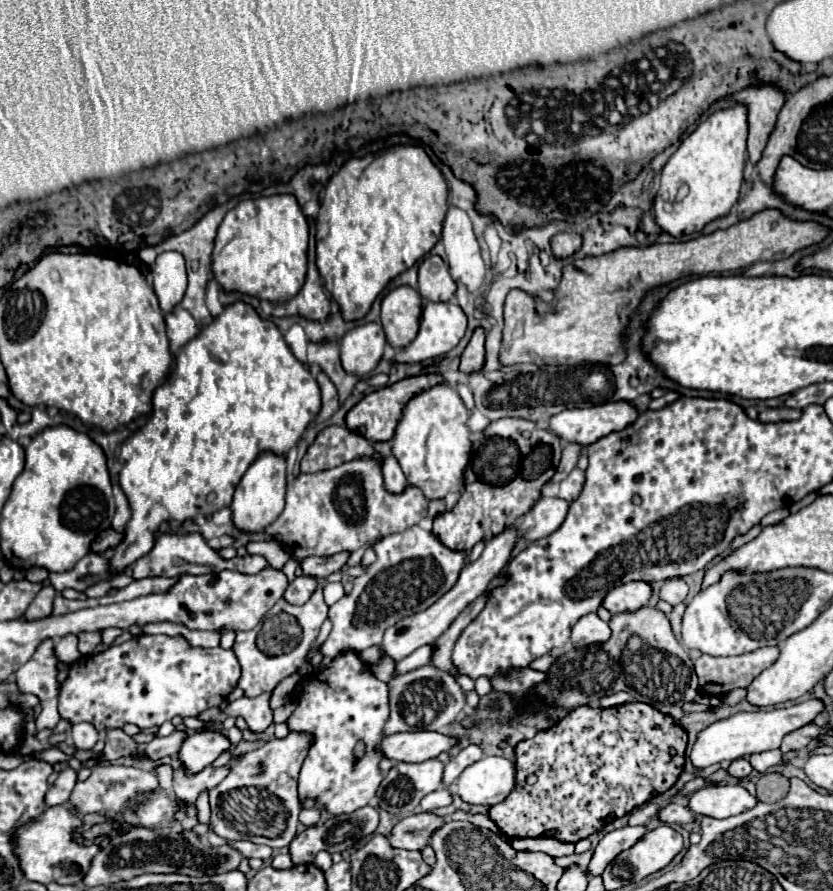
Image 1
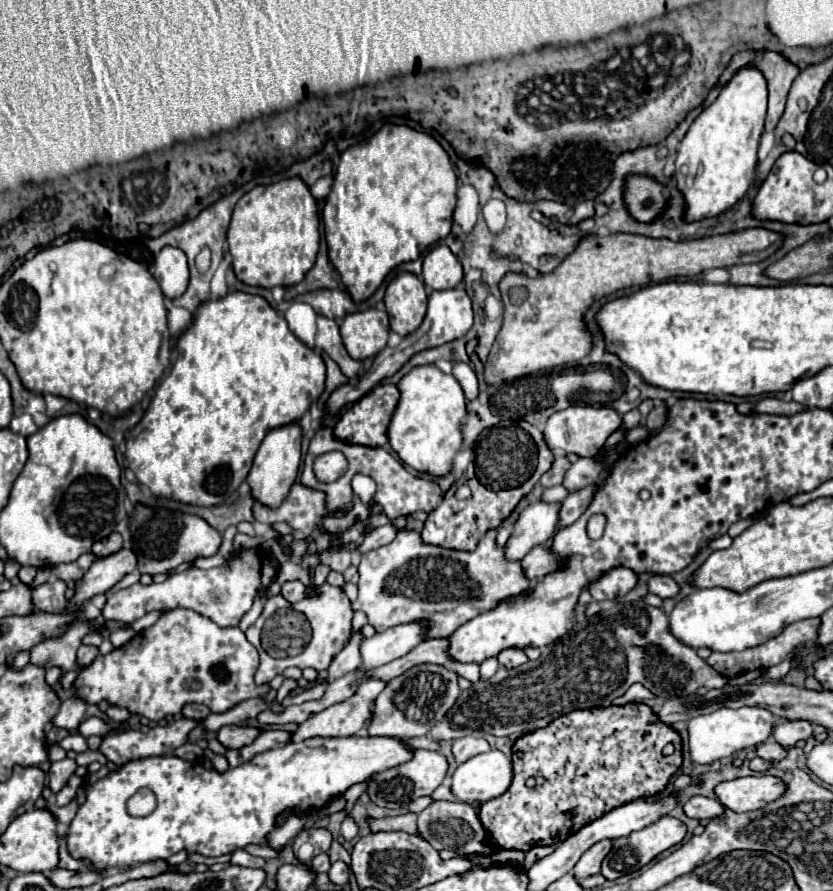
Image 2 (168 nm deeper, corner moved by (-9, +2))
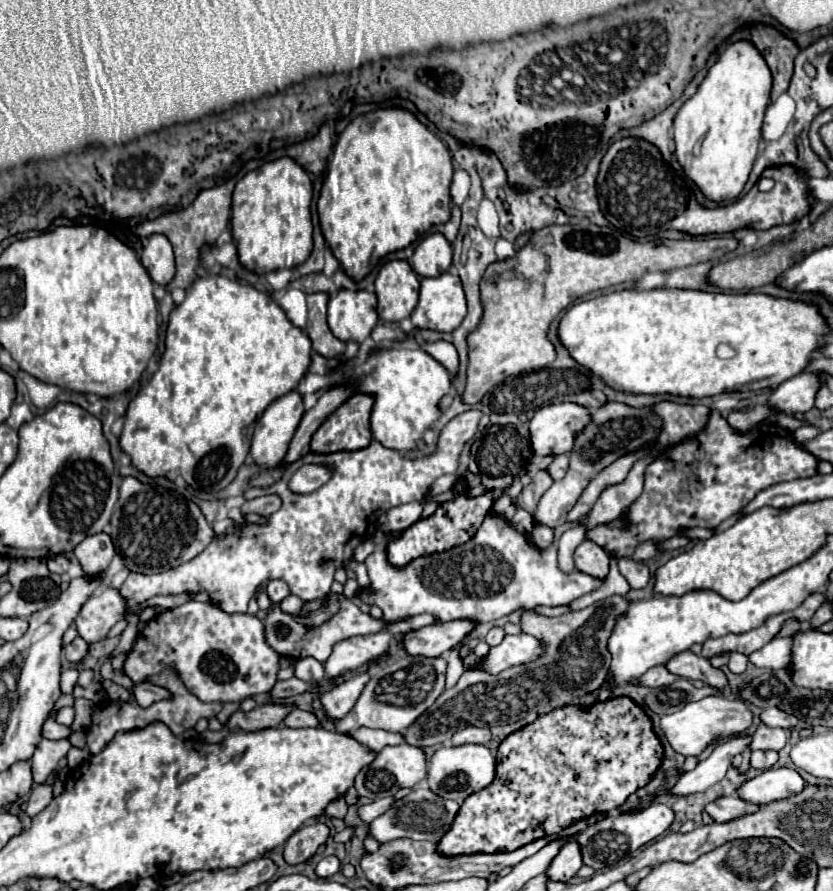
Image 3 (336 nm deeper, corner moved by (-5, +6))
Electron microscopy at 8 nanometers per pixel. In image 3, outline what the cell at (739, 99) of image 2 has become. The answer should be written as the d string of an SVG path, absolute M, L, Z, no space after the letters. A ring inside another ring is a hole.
M739 40L719 54L697 92L677 110L673 128L679 164L709 200L729 202L741 194L757 158L771 86L773 78L765 58L753 42Z

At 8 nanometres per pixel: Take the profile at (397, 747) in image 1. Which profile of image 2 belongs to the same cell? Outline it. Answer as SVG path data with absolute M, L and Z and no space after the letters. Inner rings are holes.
M349 736L309 738L297 744L287 742L283 748L257 754L251 762L239 768L229 768L225 774L219 774L217 770L205 770L201 760L185 762L175 756L127 762L117 772L97 780L87 788L87 800L67 830L67 850L73 858L91 860L103 872L111 866L129 866L137 862L169 858L183 848L203 856L229 854L243 848L245 844L265 844L265 836L275 828L273 822L279 810L289 808L295 814L313 814L315 810L321 810L331 798L341 796L349 786L363 782L377 772L399 766L411 758L413 748L409 748L401 738ZM139 788L149 788L157 796L157 808L143 818L135 818L127 812L127 800Z

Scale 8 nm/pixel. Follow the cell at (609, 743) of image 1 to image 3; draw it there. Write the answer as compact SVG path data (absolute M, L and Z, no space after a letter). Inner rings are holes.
M609 698L605 702L595 702L595 706L591 706L591 710L583 710L581 706L563 706L563 708L557 708L549 714L543 714L539 716L533 724L527 724L525 728L509 734L499 750L497 750L497 774L495 774L495 780L471 794L465 798L465 802L461 804L451 828L443 834L443 838L437 842L437 852L443 854L443 856L467 856L467 854L477 854L477 852L483 852L483 854L493 854L493 852L513 852L537 838L543 838L543 836L557 836L561 834L565 828L573 826L575 822L579 820L585 820L585 818L591 818L593 814L601 814L601 812L609 812L617 806L621 806L625 802L625 798L633 792L637 792L641 786L645 786L651 776L655 774L655 770L661 766L661 756L663 756L663 746L659 742L659 738L655 736L653 728L651 728L651 720L649 716L631 700L631 698Z

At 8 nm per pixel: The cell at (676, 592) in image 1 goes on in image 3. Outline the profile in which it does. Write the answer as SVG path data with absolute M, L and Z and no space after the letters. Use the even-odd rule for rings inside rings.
M619 558L619 572L627 578L631 588L643 588L649 582L649 568L631 558Z

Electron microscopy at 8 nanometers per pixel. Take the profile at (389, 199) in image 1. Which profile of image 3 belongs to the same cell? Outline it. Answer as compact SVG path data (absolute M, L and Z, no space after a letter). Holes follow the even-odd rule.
M379 108L353 118L333 148L317 202L323 236L343 270L351 278L361 280L385 254L407 248L431 226L447 222L451 218L451 176L453 164L447 144L429 132L409 110Z

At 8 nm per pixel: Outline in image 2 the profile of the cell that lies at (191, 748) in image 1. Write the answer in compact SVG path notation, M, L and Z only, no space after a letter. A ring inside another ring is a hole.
M223 726L217 732L217 740L227 748L227 750L239 750L247 744L251 744L261 730L249 728L249 726Z

